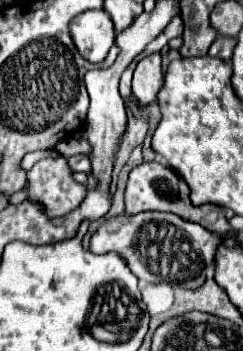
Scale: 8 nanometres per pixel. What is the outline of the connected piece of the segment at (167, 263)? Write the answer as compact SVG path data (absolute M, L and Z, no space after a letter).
M146 211L134 217L120 215L104 221L90 239L90 251L120 253L128 261L132 273L142 281L148 283L166 281L168 285L196 291L204 285L208 277L214 275L216 271L214 259L222 241L224 241L222 235L216 235L204 229L202 225L186 221L178 215Z

